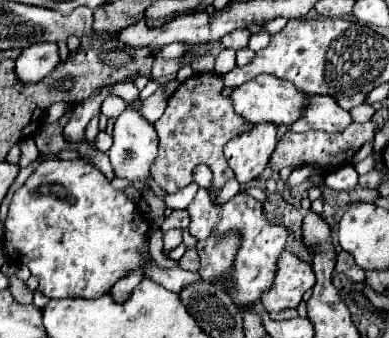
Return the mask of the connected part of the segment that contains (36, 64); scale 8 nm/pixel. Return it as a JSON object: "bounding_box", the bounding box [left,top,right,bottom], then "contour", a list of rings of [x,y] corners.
{"bounding_box":[17,44,59,84],"contour":[[[31,44],[17,56],[17,76],[29,84],[45,78],[59,64],[57,44]]]}

